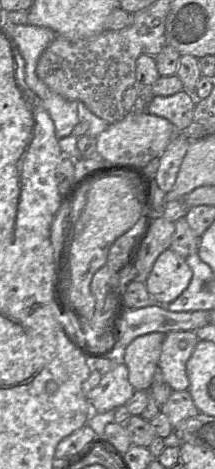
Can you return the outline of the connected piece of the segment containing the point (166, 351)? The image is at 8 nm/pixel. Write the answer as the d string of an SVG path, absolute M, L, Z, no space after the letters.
M171 331L166 334L158 361L165 382L173 391L188 390L186 363L199 339L195 331Z

